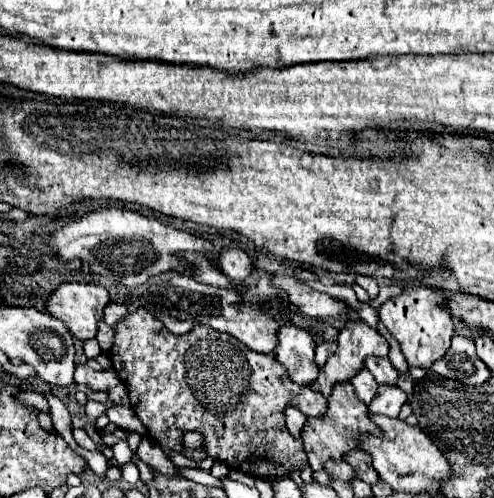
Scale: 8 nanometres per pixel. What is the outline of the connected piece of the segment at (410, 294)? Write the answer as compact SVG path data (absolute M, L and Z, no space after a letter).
M410 288L400 292L394 298L388 298L378 314L382 324L388 328L388 332L400 342L402 354L406 356L406 362L410 366L420 366L420 368L430 368L436 360L440 360L448 346L450 346L450 338L454 336L454 322L452 322L452 314L448 312L448 308L444 308L444 296L434 290L434 288Z

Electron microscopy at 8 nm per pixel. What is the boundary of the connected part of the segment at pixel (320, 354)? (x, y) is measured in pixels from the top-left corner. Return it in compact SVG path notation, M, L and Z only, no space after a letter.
M324 342L316 348L316 364L318 366L324 366L326 364L326 358L336 352L336 342Z

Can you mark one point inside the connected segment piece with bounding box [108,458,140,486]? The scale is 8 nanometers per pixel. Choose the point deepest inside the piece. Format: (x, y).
(129, 472)

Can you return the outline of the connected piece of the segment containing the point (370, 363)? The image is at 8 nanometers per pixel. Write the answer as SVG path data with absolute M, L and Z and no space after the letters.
M368 356L364 360L364 366L370 368L370 372L378 384L396 384L396 380L398 380L398 370L392 366L390 358Z

